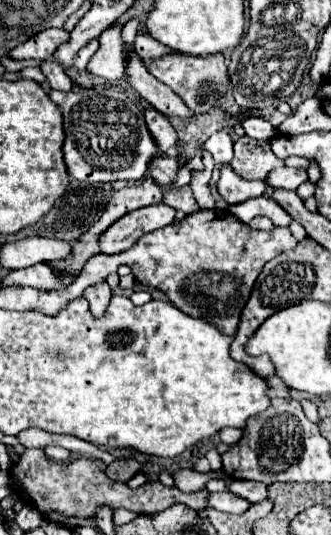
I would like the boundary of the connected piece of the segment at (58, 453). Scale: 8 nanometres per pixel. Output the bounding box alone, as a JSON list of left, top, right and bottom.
[44,445,72,461]

